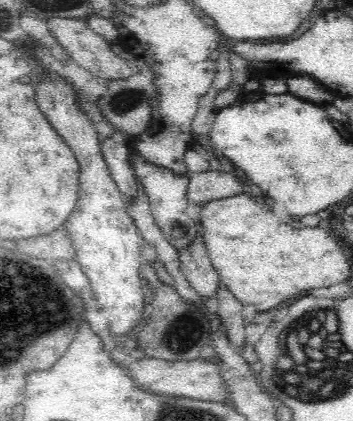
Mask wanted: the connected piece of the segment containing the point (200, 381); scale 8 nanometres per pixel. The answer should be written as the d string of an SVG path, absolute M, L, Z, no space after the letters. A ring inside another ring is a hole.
M152 357L127 362L129 376L142 390L158 396L177 396L206 402L229 402L229 391L223 384L219 365L207 362L206 359L166 360Z

